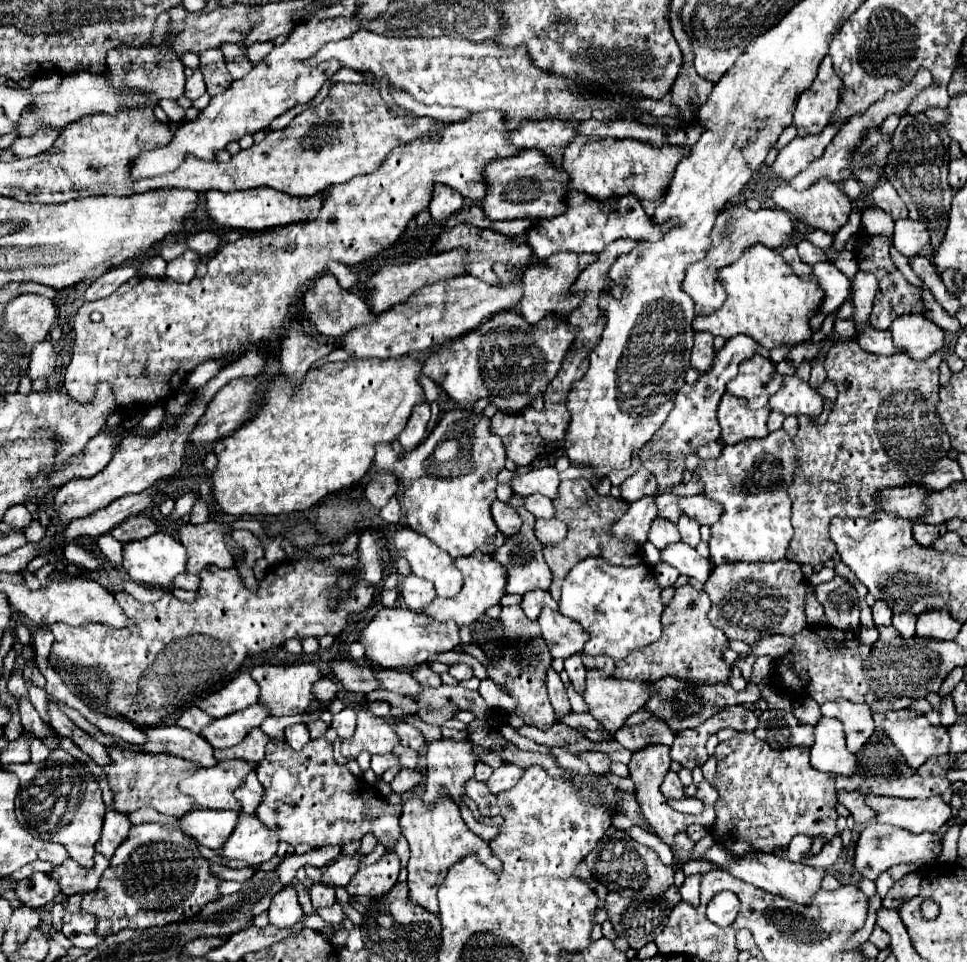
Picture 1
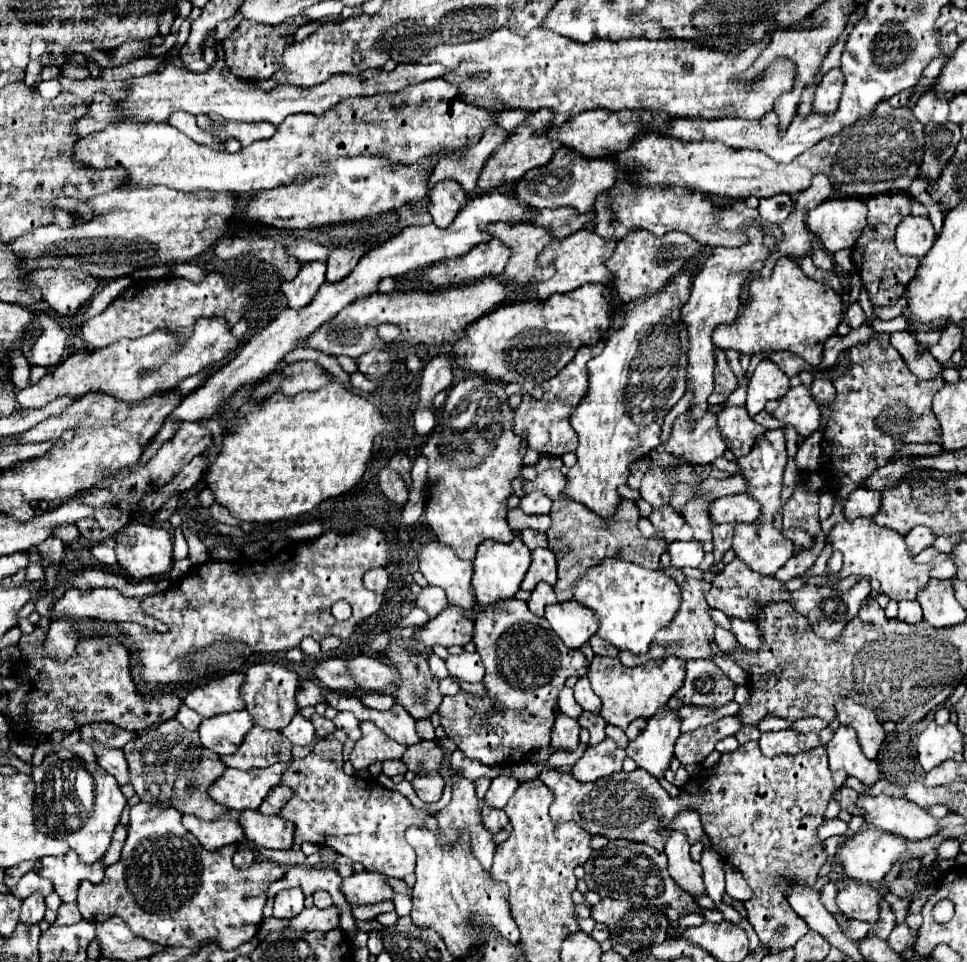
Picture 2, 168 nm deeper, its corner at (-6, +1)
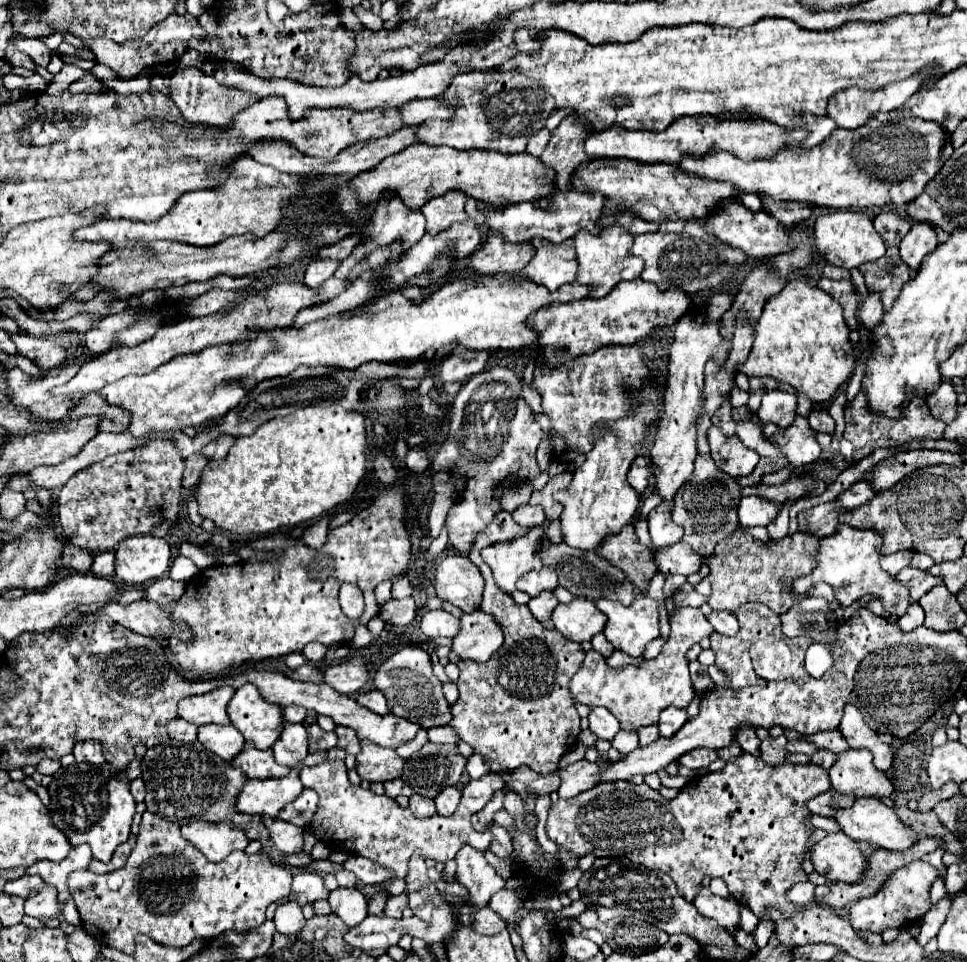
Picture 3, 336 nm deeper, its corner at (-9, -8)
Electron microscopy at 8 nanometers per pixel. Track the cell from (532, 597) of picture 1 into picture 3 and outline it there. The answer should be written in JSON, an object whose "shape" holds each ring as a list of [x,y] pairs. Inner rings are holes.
{"shape":[[[543,591],[541,595],[537,595],[537,597],[533,597],[527,605],[529,605],[529,609],[531,609],[531,613],[543,623],[543,627],[547,627],[547,629],[553,629],[553,621],[551,621],[551,613],[553,613],[553,609],[557,607],[557,599],[555,599],[555,595],[551,593],[551,591]]]}

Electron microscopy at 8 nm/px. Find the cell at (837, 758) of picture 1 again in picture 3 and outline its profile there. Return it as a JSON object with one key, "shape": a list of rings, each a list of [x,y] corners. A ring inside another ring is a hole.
{"shape":[[[847,751],[837,755],[829,771],[831,787],[853,797],[891,797],[893,783],[873,765],[871,751]]]}

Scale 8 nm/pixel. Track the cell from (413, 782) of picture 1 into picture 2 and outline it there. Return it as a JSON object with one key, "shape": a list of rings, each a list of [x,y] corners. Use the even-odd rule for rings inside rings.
{"shape":[[[426,774],[426,776],[416,776],[412,780],[412,786],[418,794],[420,800],[424,802],[436,802],[442,796],[444,790],[444,780],[440,774]]]}

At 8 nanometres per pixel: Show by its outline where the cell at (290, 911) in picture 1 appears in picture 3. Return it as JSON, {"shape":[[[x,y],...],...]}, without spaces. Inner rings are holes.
{"shape":[[[285,901],[275,911],[275,925],[277,931],[283,935],[293,935],[305,927],[305,917],[301,913],[301,907],[295,901]]]}

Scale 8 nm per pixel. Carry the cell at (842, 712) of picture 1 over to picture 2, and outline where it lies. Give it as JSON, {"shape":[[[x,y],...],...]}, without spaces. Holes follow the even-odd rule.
{"shape":[[[844,698],[844,700],[836,702],[836,712],[838,712],[840,724],[856,730],[864,756],[874,760],[880,750],[880,744],[886,738],[886,732],[884,732],[882,724],[878,722],[874,710],[868,706],[856,704],[852,698]]]}

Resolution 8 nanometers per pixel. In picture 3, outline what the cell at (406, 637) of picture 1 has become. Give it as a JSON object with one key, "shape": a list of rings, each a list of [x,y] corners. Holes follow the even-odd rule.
{"shape":[[[477,609],[473,613],[463,613],[461,631],[455,637],[451,651],[461,659],[485,663],[501,645],[503,629],[499,627],[499,623],[493,615],[487,615]]]}

